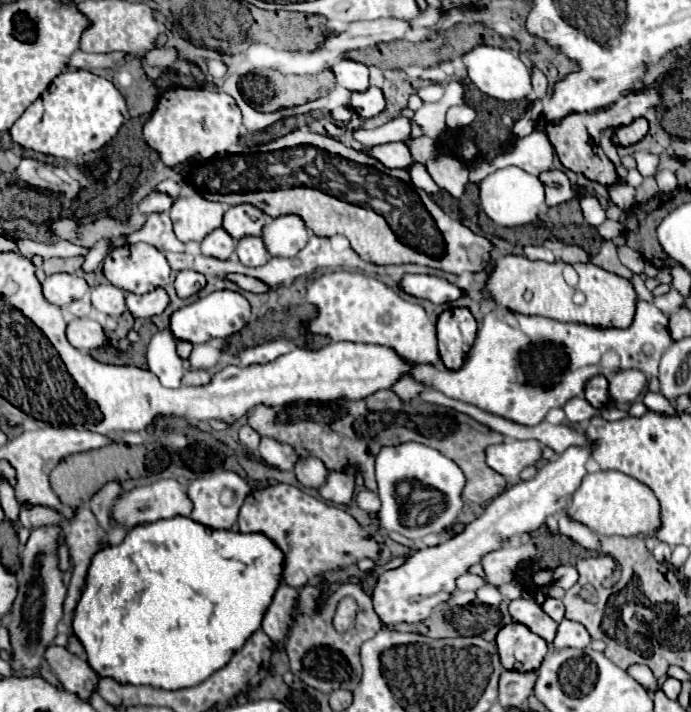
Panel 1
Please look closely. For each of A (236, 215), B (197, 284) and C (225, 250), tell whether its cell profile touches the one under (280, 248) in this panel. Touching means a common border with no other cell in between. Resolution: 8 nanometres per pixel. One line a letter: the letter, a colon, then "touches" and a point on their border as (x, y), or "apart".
A: touches (263, 226)
B: apart
C: apart

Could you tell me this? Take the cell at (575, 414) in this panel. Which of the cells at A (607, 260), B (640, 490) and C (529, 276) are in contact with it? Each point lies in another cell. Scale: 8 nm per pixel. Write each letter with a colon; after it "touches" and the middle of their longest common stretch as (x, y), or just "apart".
A: apart
B: apart
C: apart

